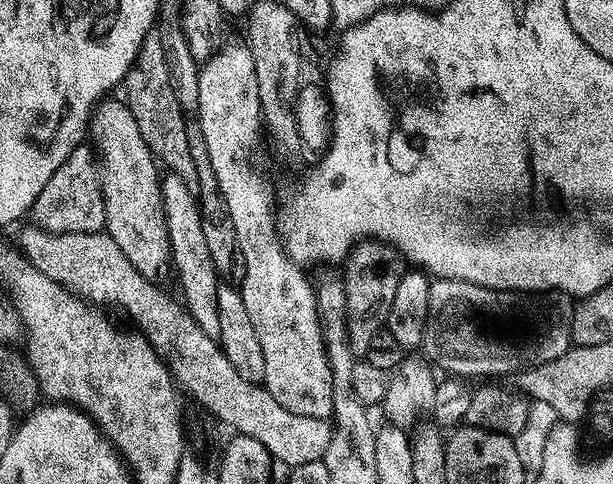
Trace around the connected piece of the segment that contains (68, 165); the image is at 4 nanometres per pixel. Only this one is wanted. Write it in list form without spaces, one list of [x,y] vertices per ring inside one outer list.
[[[90,144],[78,145],[61,163],[53,169],[53,179],[45,183],[41,195],[33,203],[29,217],[47,233],[102,233],[105,223],[105,203],[99,182],[97,154]]]

